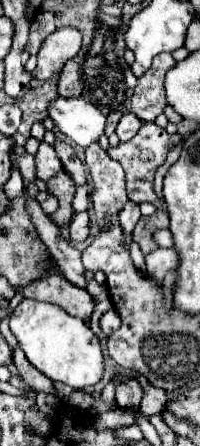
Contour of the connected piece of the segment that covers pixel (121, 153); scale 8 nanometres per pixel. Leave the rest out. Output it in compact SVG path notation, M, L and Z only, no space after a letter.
M145 122L139 132L129 140L129 142L121 142L119 146L109 146L107 154L117 160L123 170L125 170L125 178L127 178L127 196L129 200L141 204L141 202L151 202L157 210L167 210L165 202L155 194L153 190L153 178L155 178L155 170L165 162L169 150L173 146L177 146L181 142L179 134L167 134L163 128L159 128L155 122Z

